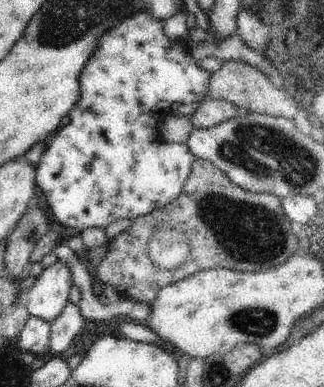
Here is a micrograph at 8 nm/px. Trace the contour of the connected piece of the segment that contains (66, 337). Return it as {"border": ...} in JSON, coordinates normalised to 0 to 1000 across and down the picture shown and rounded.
{"border":[[[210,778],[157,840],[148,902],[160,917],[173,920],[210,904],[265,832],[250,788]]]}

